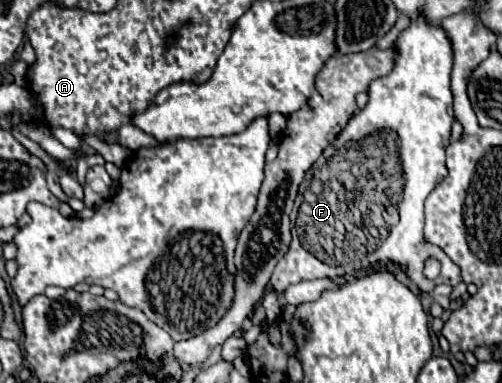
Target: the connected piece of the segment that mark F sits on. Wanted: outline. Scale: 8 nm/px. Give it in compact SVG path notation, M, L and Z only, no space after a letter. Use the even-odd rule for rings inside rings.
M420 17L412 21L412 25L398 35L396 51L398 51L398 57L396 57L396 65L392 73L370 83L368 105L348 121L346 129L338 135L338 139L308 169L304 179L306 191L300 193L296 201L298 215L296 215L294 227L298 237L292 239L288 253L276 265L270 279L276 291L284 291L290 283L300 283L304 279L342 277L344 273L366 269L374 265L376 261L398 263L404 269L404 273L424 293L430 293L440 283L458 285L462 281L460 267L438 245L424 241L424 233L422 233L424 201L428 193L448 175L446 147L450 143L450 125L454 121L452 91L450 91L450 71L452 71L450 39L442 27L428 25ZM330 243L334 243L332 247L336 247L338 251L346 251L346 245L348 245L348 247L358 247L360 255L362 255L362 249L364 251L368 249L368 253L364 253L360 261L352 261L352 265L330 265ZM428 257L436 257L442 263L442 271L438 279L434 281L422 275L424 259Z

